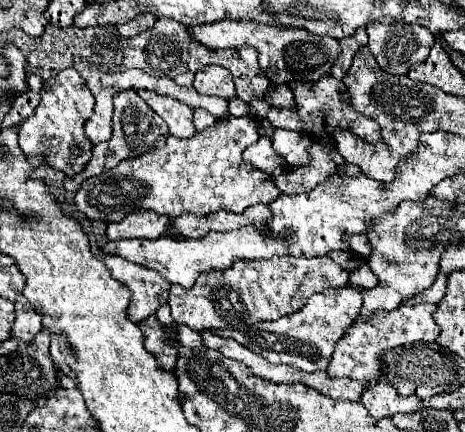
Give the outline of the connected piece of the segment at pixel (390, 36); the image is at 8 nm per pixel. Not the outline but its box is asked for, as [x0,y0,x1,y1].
[366,22,436,74]

